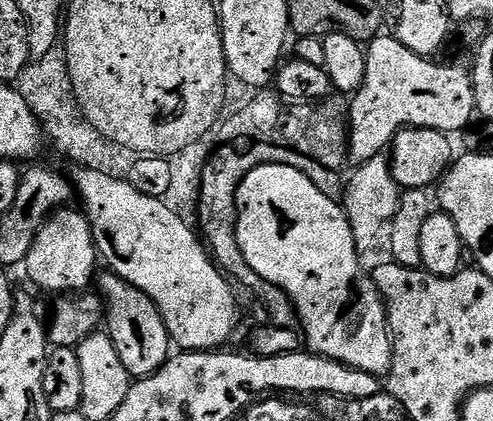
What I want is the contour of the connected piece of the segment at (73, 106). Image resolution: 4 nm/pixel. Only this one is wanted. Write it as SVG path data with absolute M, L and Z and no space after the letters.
M57 49L47 53L43 59L25 67L22 79L23 83L25 82L22 83L24 100L28 102L30 109L39 119L41 128L47 134L48 131L52 134L52 139L60 150L66 151L72 158L77 159L77 164L83 167L90 167L98 173L106 173L106 177L127 180L138 158L137 153L134 149L126 149L126 145L118 145L102 137L102 133L98 133L98 129L94 129L94 125L88 123L84 112L80 109L80 104L76 102L75 93L72 92L72 81L68 78L68 61L64 57L63 50Z

